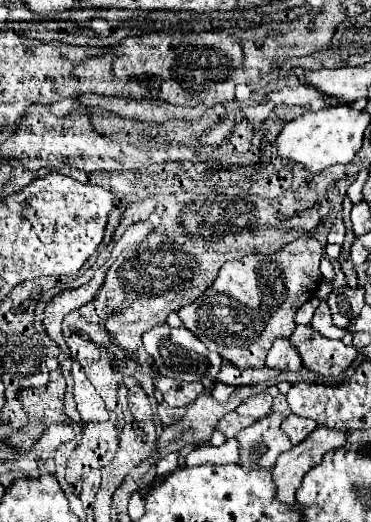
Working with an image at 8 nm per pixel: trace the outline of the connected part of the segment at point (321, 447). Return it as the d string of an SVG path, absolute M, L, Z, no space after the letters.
M316 427L308 439L304 439L300 445L292 447L290 451L282 453L276 465L272 467L276 497L292 505L292 501L296 499L296 489L300 487L300 477L304 477L304 473L308 473L312 465L318 465L324 459L324 453L344 447L348 435L350 433L338 429Z

